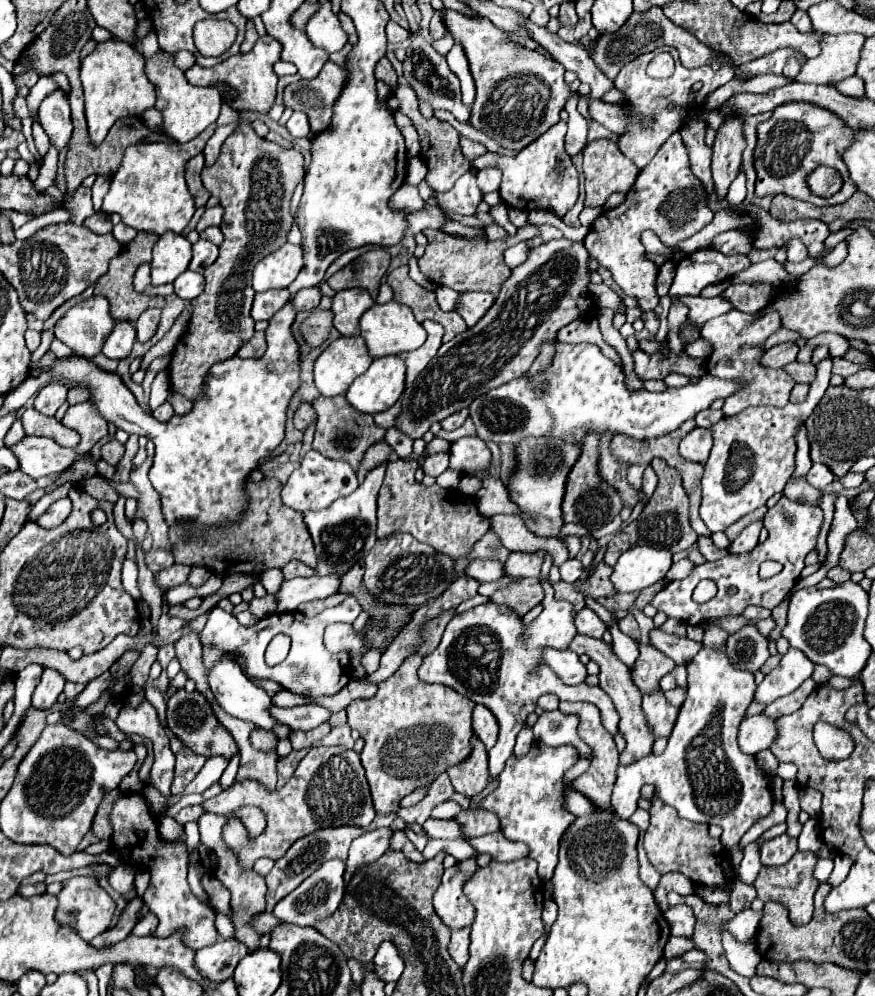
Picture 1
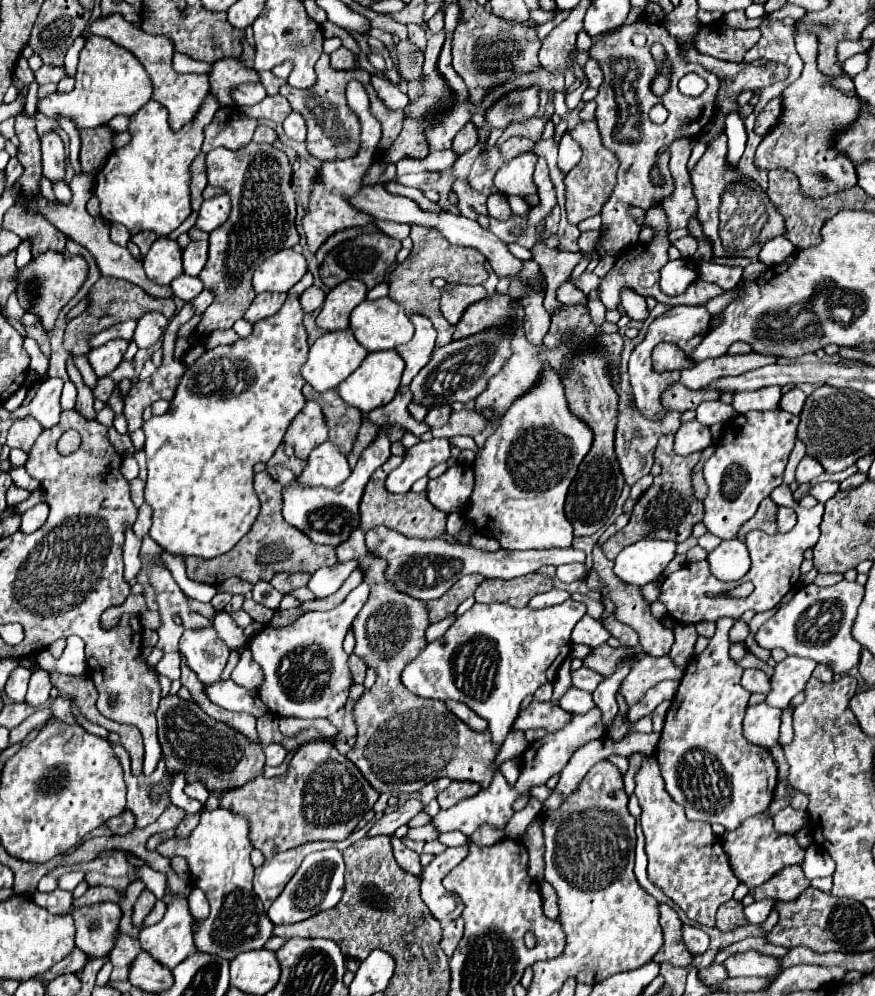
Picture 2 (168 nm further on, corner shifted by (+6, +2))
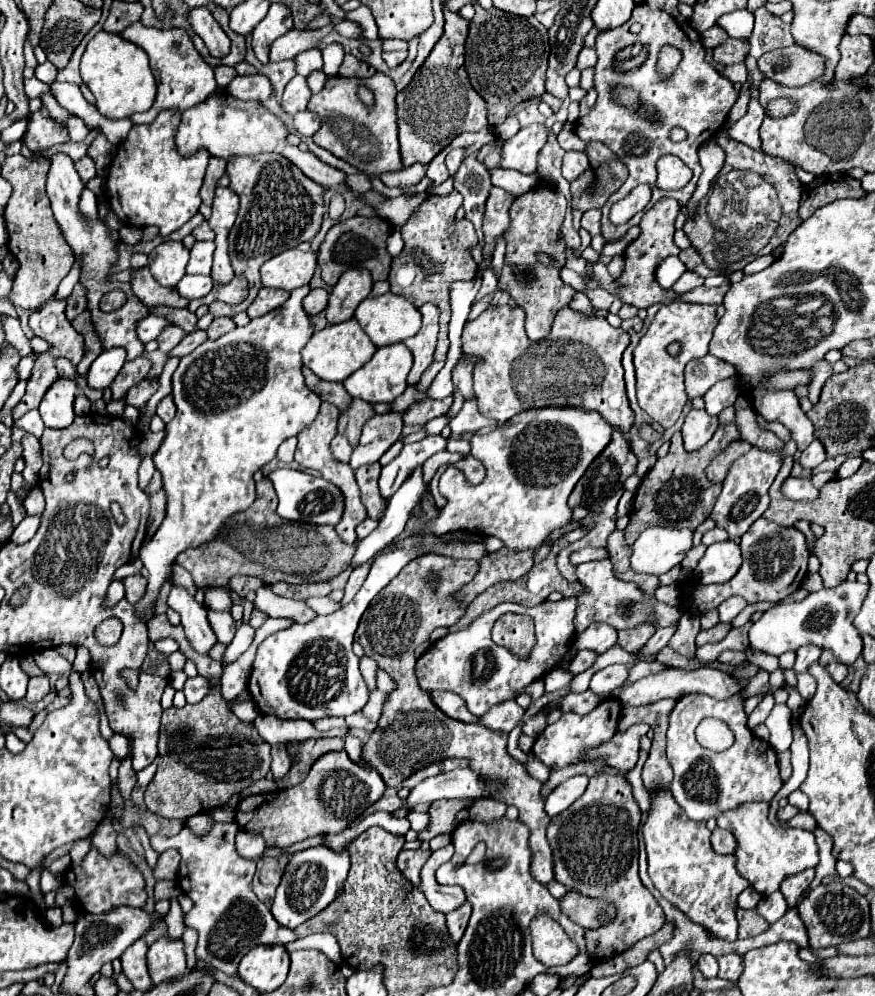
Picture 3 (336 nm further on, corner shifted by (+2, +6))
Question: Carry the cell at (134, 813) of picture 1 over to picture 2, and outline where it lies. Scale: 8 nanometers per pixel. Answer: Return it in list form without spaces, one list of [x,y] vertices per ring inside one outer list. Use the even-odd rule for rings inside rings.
[[[174,893],[162,921],[140,931],[140,947],[148,951],[158,963],[174,969],[190,953],[196,953],[196,923],[198,919],[190,913],[188,897],[182,893]]]

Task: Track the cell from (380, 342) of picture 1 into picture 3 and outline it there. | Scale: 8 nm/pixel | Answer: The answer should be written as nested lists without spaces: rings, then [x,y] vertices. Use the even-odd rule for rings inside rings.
[[[402,295],[366,297],[354,315],[376,347],[400,343],[420,331],[420,311]]]

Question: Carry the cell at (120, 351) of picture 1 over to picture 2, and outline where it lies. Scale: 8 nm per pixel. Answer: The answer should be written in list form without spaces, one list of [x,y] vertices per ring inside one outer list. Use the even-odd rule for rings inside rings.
[[[112,339],[112,341],[104,343],[102,347],[92,349],[88,353],[88,361],[90,361],[92,369],[96,371],[96,375],[104,377],[110,371],[114,371],[116,365],[122,361],[122,355],[124,355],[126,347],[128,347],[126,339]]]

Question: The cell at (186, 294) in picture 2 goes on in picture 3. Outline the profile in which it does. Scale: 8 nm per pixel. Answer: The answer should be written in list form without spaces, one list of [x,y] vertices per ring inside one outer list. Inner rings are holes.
[[[184,275],[180,283],[176,285],[178,293],[186,299],[198,299],[210,293],[212,289],[212,279],[206,275]]]

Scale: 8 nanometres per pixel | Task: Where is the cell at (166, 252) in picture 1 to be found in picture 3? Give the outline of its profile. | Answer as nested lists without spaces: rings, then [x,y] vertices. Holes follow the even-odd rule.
[[[166,241],[148,255],[150,259],[150,273],[154,279],[164,287],[176,287],[180,277],[186,273],[186,263],[190,251],[184,249],[180,241]]]

